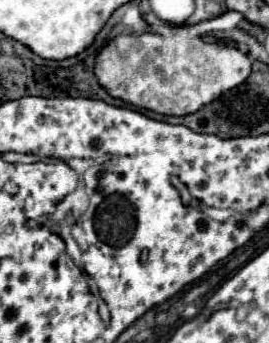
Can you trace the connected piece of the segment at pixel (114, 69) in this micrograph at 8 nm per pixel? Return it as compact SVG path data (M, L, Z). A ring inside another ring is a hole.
M181 26L173 36L145 32L113 38L97 56L95 74L113 98L159 114L185 116L245 82L251 74L251 62L241 50L225 44L207 44L199 36L189 36L185 26Z

